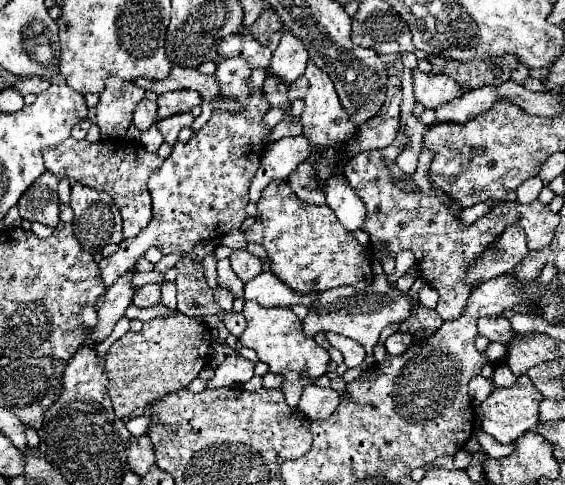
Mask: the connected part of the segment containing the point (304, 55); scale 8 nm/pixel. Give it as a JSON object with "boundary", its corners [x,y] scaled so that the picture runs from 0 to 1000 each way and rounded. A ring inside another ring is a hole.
{"boundary":[[[501,66],[497,87],[490,95],[490,103],[483,107],[483,124],[480,124],[480,144],[504,165],[508,173],[515,173],[519,165],[526,165],[529,157],[536,157],[540,136],[547,124],[547,107],[536,95],[536,87],[529,87],[526,74],[519,74],[515,66]]]}

